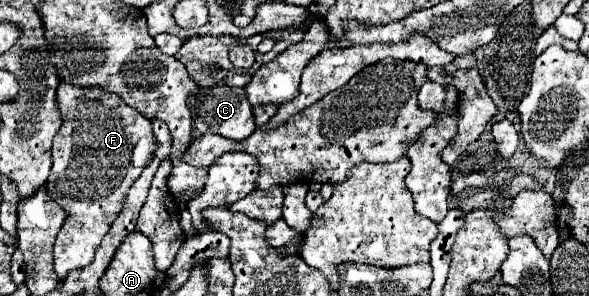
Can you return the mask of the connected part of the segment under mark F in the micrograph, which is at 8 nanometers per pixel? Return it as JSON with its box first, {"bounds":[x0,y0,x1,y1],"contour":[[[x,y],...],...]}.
{"bounds":[46,81,156,279],"contour":[[[60,81],[56,93],[58,93],[58,109],[62,113],[64,123],[54,137],[54,147],[52,147],[54,163],[52,163],[52,173],[46,181],[46,189],[52,201],[56,201],[66,211],[66,221],[54,243],[54,271],[58,279],[64,279],[72,269],[80,269],[92,263],[102,237],[108,233],[112,221],[118,217],[126,201],[126,193],[130,185],[136,181],[136,177],[152,159],[156,149],[156,139],[152,135],[152,123],[146,117],[140,117],[136,109],[124,105],[120,97],[108,93],[106,89],[96,89],[96,87],[82,89],[68,81]]]}

